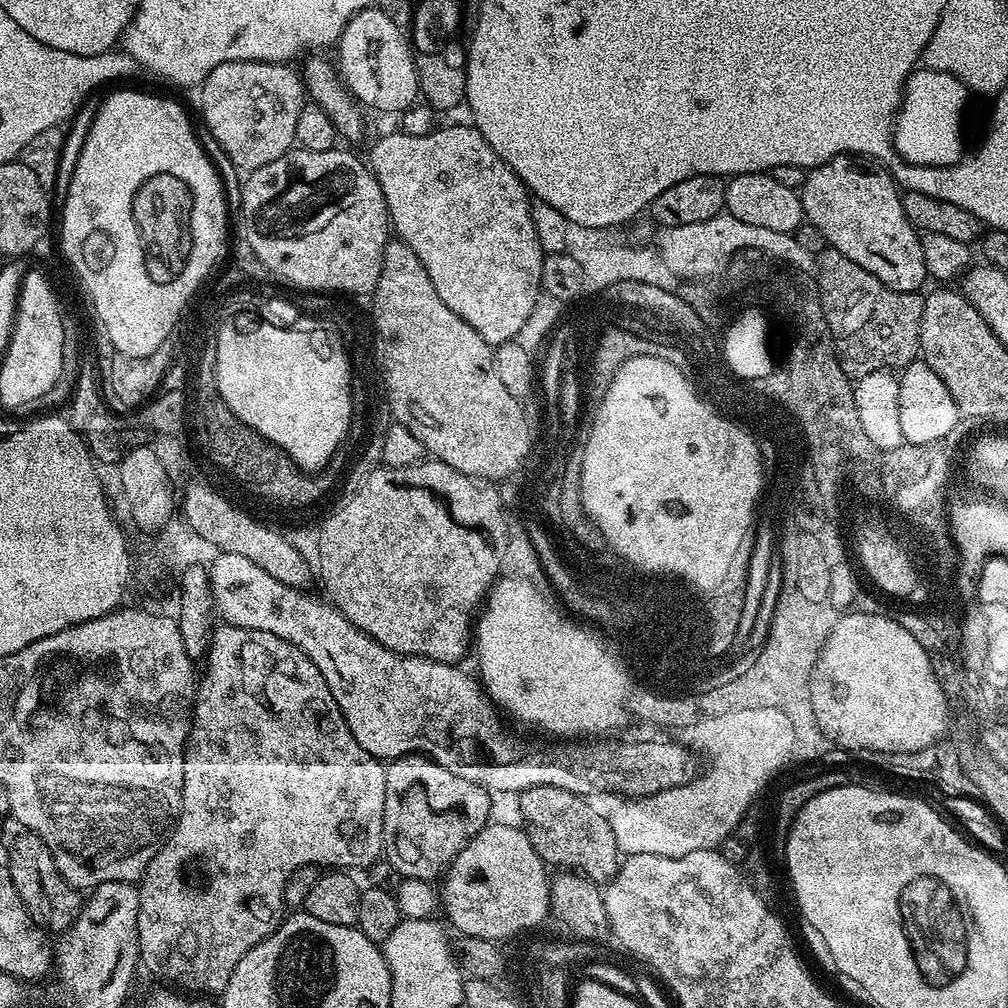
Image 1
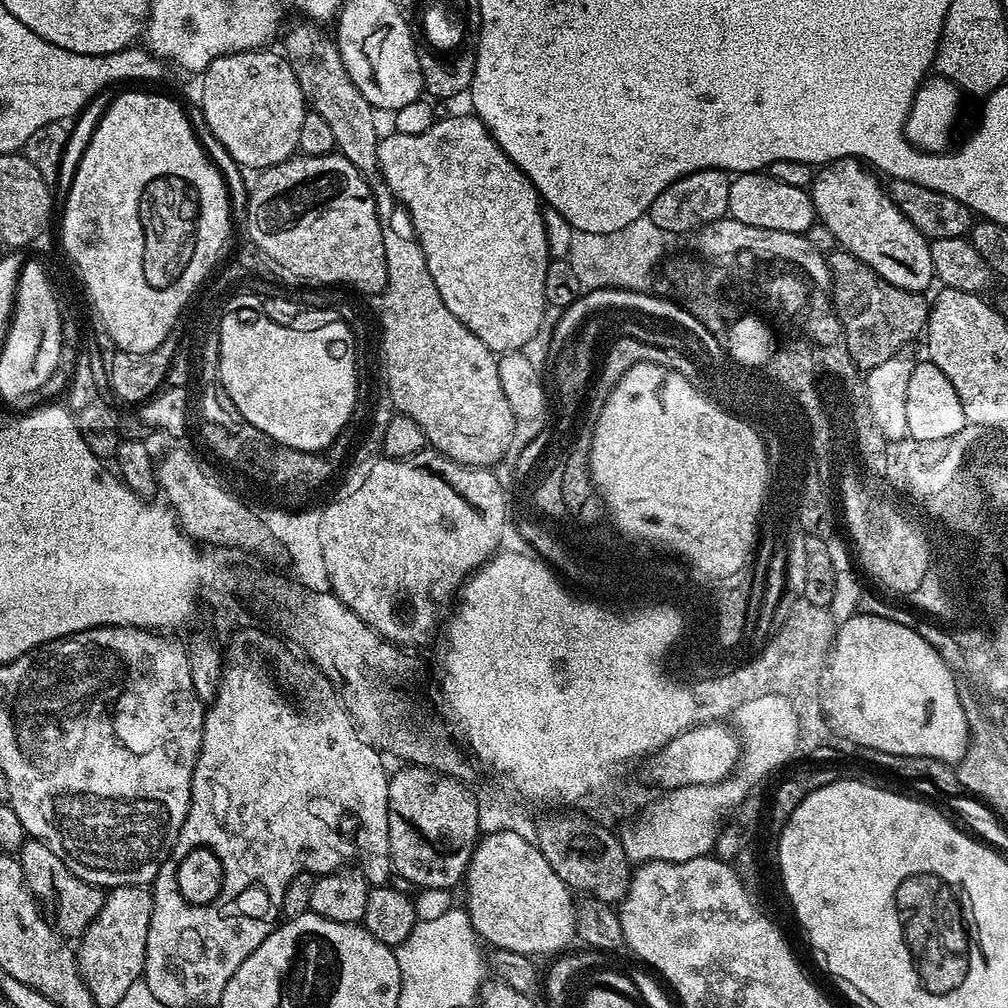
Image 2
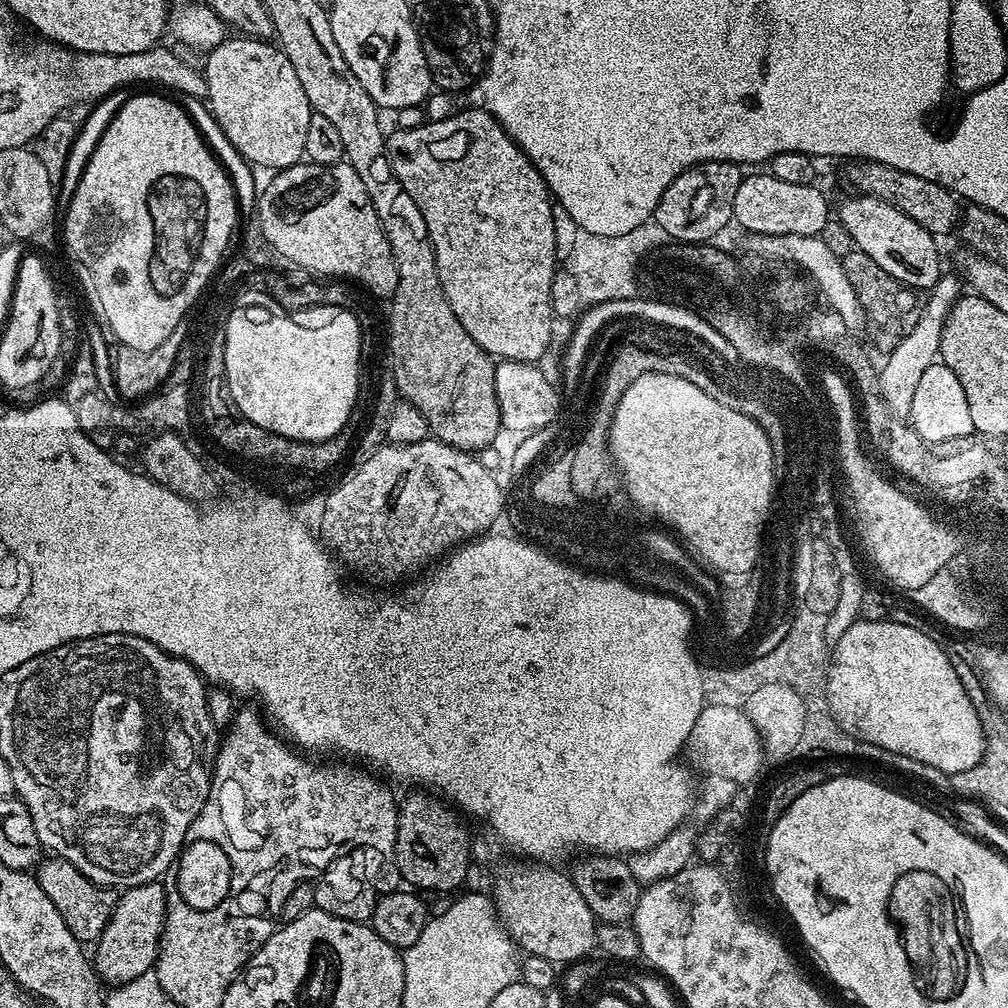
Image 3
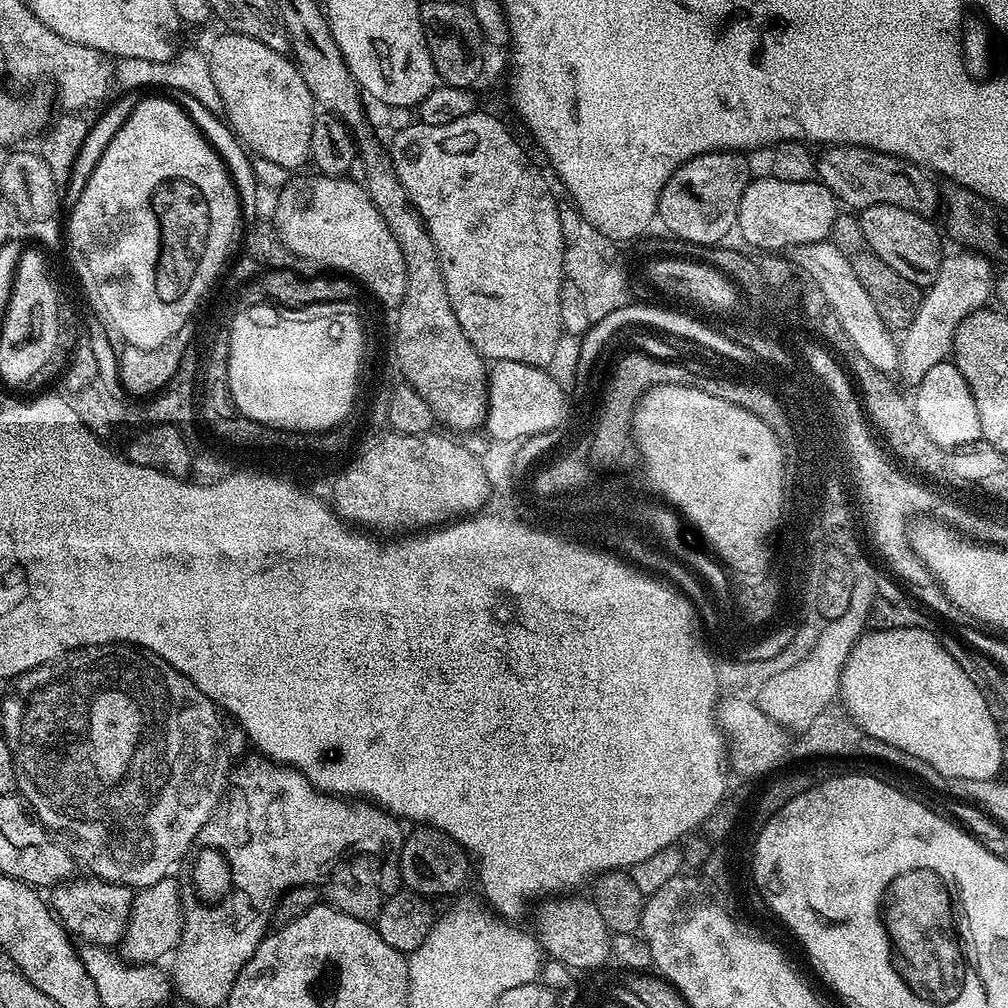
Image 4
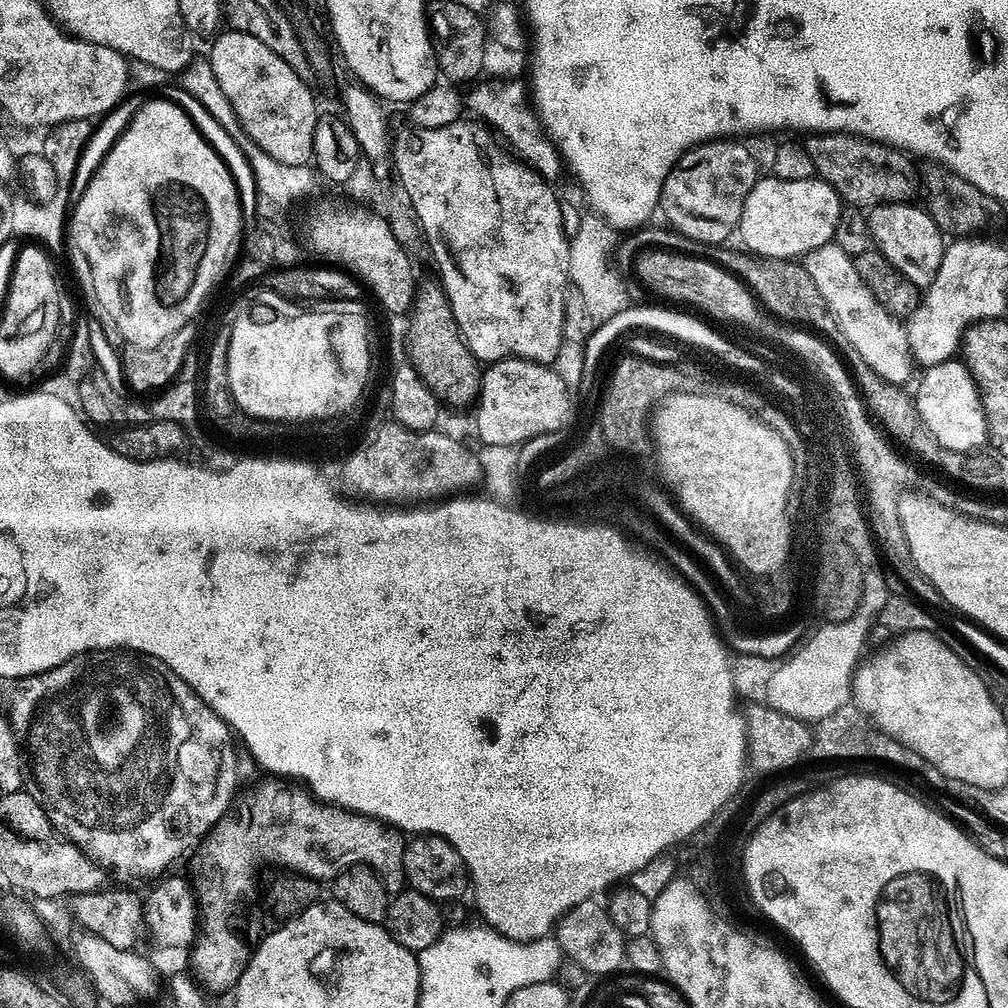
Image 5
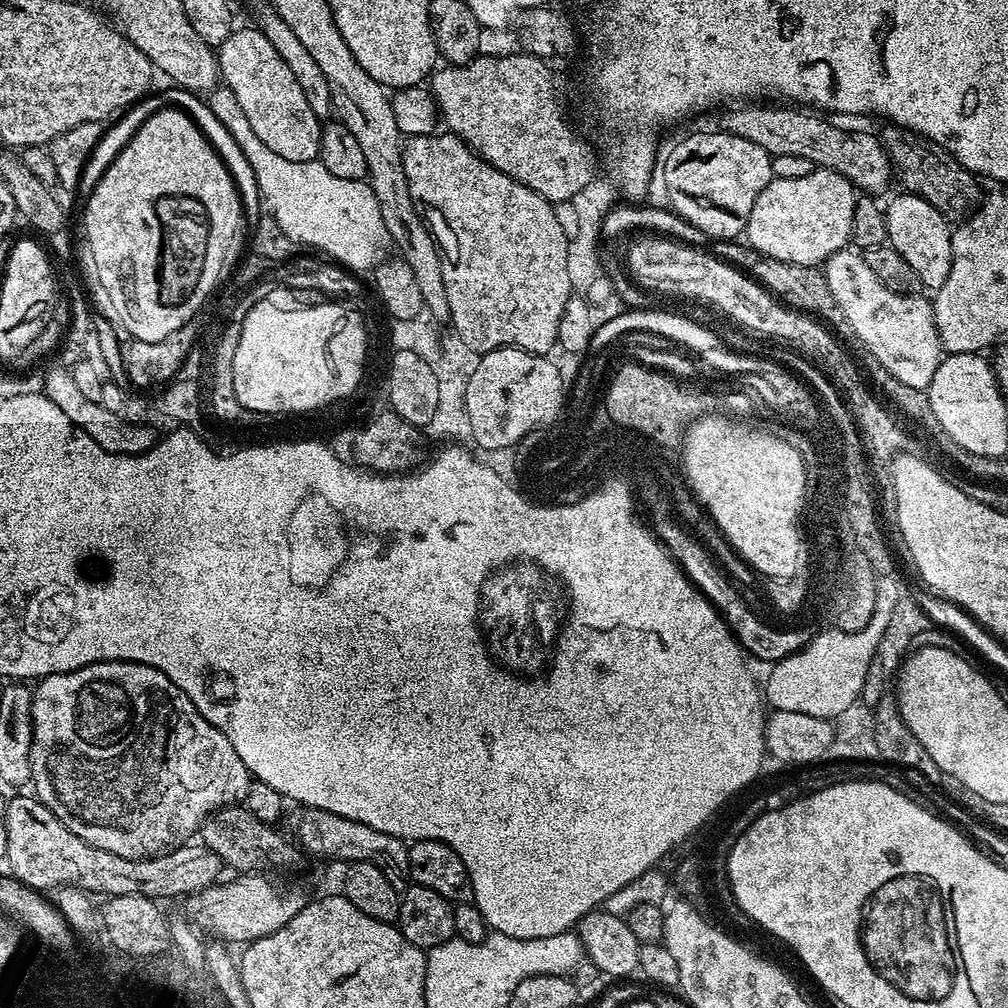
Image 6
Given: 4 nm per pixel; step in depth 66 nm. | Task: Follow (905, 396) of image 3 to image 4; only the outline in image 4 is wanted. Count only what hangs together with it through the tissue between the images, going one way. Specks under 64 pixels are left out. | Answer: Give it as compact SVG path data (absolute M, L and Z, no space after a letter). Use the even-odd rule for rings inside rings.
M956 250L953 256L945 255L932 284L927 285L921 295L920 305L914 318L903 329L900 346L900 367L898 376L909 386L915 386L926 378L930 366L938 366L949 359L952 339L958 326L971 312L979 312L994 296L994 275L987 255L975 250ZM904 336L904 340L903 340ZM901 376L901 377L900 377Z

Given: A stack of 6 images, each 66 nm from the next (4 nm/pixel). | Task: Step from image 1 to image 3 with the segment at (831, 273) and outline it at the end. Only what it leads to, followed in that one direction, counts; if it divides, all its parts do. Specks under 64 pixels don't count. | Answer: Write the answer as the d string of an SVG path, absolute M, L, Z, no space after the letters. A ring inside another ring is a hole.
M853 250L843 256L846 278L850 278L850 286L854 286L854 294L858 294L858 302L864 311L864 319L876 331L876 340L884 347L884 350L891 350L904 336L906 329L913 323L918 312L917 293L909 288L907 284L901 284L870 254Z

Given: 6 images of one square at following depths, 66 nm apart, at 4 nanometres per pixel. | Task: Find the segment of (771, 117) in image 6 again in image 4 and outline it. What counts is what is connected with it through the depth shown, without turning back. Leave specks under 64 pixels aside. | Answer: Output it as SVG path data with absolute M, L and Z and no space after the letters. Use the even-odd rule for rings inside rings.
M834 144L821 152L824 153L818 156L819 183L825 184L845 209L863 210L870 206L889 204L919 216L932 218L935 212L937 215L942 204L941 193L932 182L933 177L919 164L853 144Z

